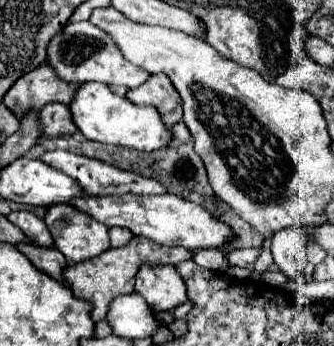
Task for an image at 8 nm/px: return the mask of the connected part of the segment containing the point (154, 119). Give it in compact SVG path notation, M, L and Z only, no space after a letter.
M81 83L69 103L69 111L77 129L91 141L129 147L137 151L161 149L171 141L171 131L163 125L157 109L133 105L125 97L113 95L111 89L103 83Z

